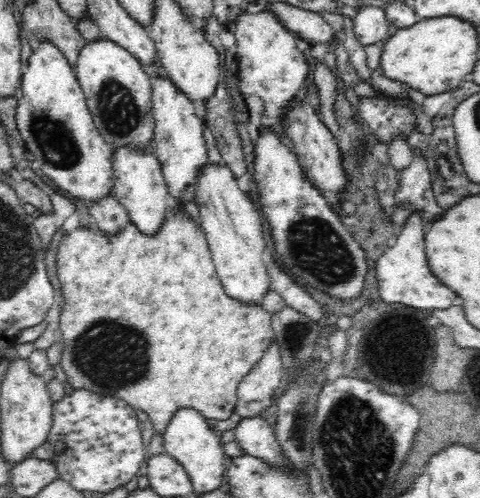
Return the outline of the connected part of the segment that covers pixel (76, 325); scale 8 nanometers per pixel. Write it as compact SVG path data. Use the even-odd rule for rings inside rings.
M180 200L174 208L170 208L160 226L153 233L142 231L132 220L126 221L117 231L106 231L98 226L93 228L90 225L80 225L72 232L63 234L57 255L54 256L55 264L58 265L58 277L60 277L63 294L66 298L66 305L60 318L60 327L64 331L61 339L64 344L61 363L70 384L74 387L78 385L94 386L94 389L126 399L134 409L146 411L154 428L160 433L166 429L172 418L171 414L179 406L196 407L206 415L206 418L227 419L235 410L237 392L242 380L254 371L254 368L264 359L268 345L276 335L271 310L266 309L261 302L246 302L246 300L234 298L226 292L226 288L214 268L214 259L206 235L200 229L201 225L193 220L192 214L184 208L185 204L188 204L188 200Z

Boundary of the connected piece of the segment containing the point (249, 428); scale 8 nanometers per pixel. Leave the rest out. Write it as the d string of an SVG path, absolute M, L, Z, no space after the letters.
M266 415L241 417L234 428L234 436L244 453L258 455L274 463L281 461L278 459L280 452L273 425L266 422Z

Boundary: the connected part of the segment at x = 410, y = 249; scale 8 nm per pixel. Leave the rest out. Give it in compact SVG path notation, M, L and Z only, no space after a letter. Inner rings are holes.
M414 209L401 224L401 233L396 244L384 251L376 266L378 284L382 300L416 306L416 308L448 308L456 302L458 294L440 282L432 272L430 260L426 254L426 211Z

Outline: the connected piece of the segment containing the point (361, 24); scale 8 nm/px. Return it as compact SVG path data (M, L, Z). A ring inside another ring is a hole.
M377 1L376 4L363 6L353 18L353 31L356 38L363 44L380 43L388 34L391 22L386 15L386 3Z

